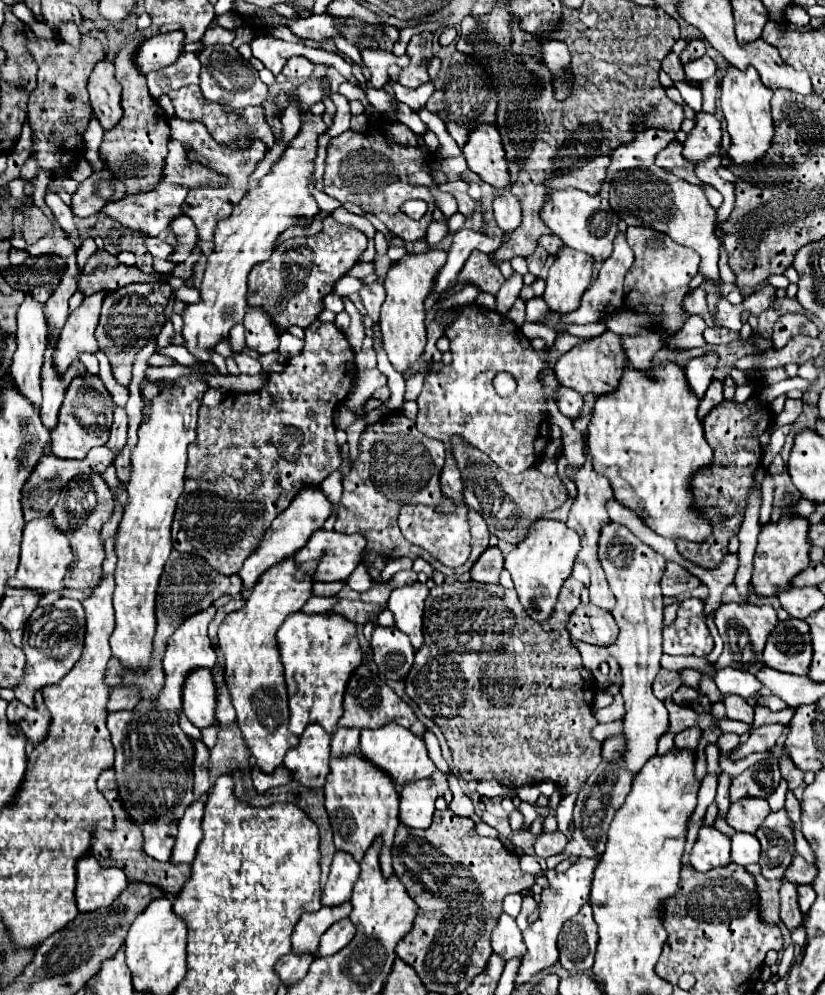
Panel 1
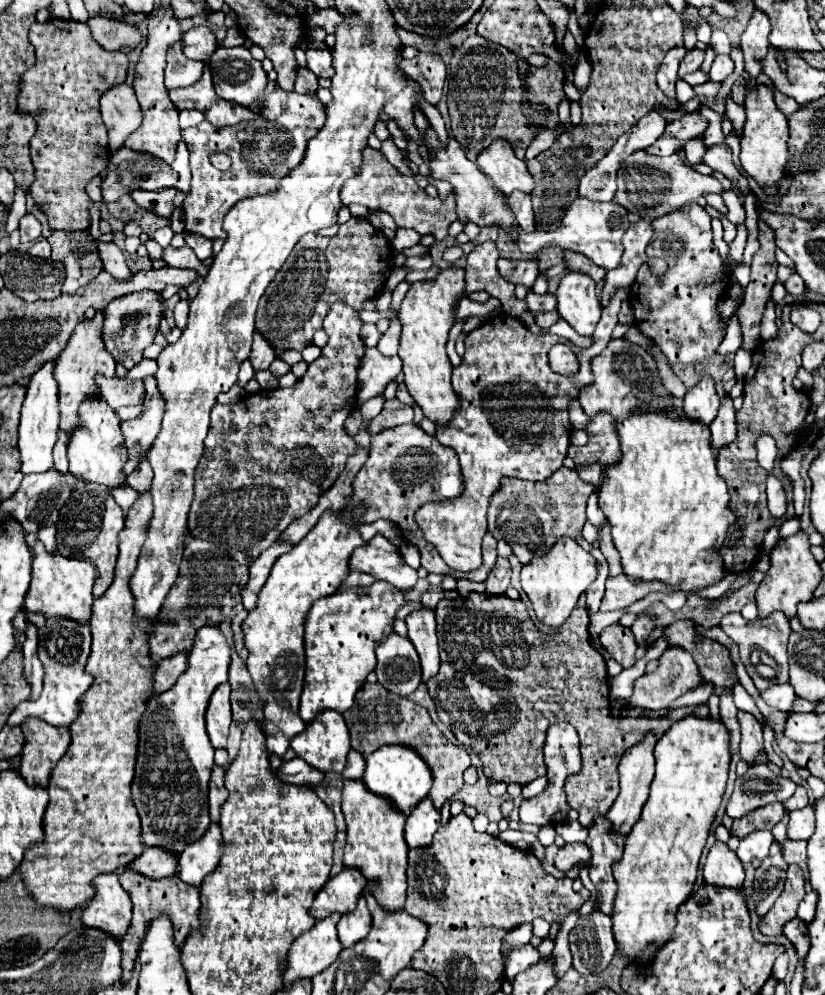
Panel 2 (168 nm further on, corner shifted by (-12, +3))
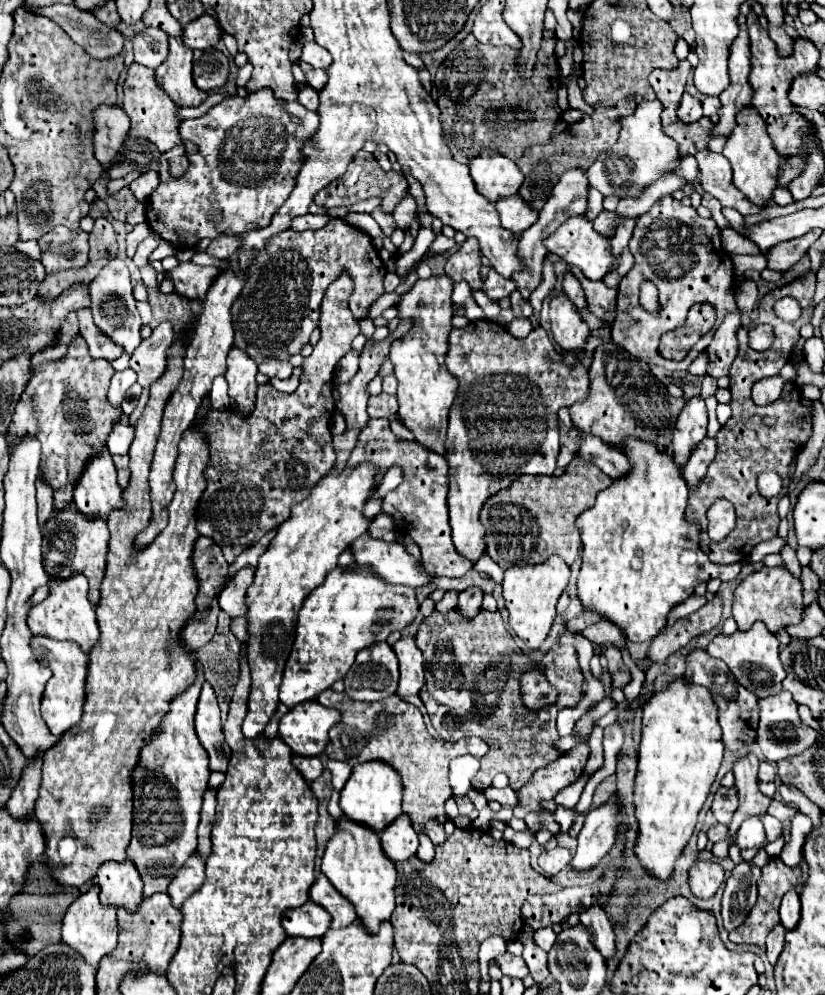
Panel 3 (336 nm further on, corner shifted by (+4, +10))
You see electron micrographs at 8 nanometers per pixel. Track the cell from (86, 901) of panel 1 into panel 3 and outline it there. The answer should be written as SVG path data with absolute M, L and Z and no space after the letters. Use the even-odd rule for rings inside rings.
M92 886L86 894L78 896L72 906L68 908L66 916L64 916L64 924L62 924L62 942L68 944L74 952L78 952L80 956L84 956L84 960L88 964L92 964L94 970L98 970L100 960L112 952L112 948L116 948L118 944L118 924L116 924L116 910L114 908L104 908L100 904L100 888Z

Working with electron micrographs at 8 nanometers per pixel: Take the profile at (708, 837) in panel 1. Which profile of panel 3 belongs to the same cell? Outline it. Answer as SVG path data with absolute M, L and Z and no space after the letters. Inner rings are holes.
M696 860L690 868L690 888L698 898L712 898L724 880L724 870L718 862Z

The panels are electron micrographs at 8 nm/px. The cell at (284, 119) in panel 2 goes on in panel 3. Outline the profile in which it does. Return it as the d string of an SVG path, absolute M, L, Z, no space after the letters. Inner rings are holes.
M268 88L244 98L226 98L204 116L184 120L180 136L184 142L196 144L198 152L186 154L184 144L180 144L160 156L160 186L146 204L148 226L176 250L196 248L200 240L212 240L220 234L264 228L288 200L292 184L296 184L296 172L304 164L304 146L318 126L320 118L316 112L306 110L300 102L276 100ZM290 114L300 118L300 124L294 124ZM172 154L184 154L190 162L186 174L176 180L168 174L168 158Z

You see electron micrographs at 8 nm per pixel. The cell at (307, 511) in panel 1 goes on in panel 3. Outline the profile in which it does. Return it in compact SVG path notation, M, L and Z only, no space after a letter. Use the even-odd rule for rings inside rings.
M242 568L234 580L220 592L218 602L220 608L230 616L230 618L238 618L242 614L246 614L246 590L254 580L254 568Z

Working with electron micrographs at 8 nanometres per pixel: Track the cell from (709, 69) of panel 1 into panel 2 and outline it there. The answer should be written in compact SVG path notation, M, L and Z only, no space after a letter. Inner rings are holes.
M718 55L712 63L712 69L710 69L710 79L720 83L724 81L730 73L734 71L734 61L728 57L728 55Z

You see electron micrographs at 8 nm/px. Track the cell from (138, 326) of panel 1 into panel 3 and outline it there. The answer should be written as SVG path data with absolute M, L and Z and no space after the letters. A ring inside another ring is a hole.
M84 308L84 310L78 312L78 320L80 320L80 334L82 334L82 338L86 340L86 344L88 344L88 348L90 348L90 354L92 354L94 358L104 358L104 360L108 360L108 362L114 362L116 358L122 356L122 348L116 346L116 344L112 344L112 342L108 340L108 336L104 336L104 334L96 328L96 324L94 324L92 314L90 314L88 308Z

